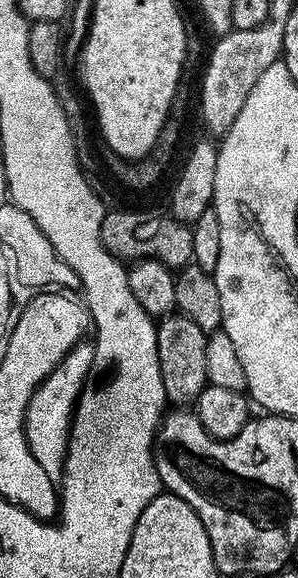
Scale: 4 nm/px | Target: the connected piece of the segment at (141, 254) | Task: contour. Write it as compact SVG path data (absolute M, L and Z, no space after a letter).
M107 210L100 225L102 247L123 261L155 259L171 269L191 266L194 263L191 228L162 211Z

